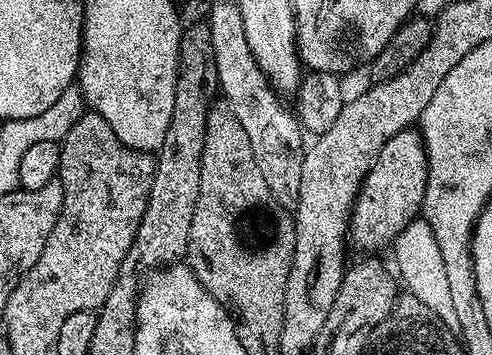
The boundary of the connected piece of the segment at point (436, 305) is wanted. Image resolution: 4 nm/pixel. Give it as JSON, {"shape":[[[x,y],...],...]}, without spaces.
{"shape":[[[422,219],[410,221],[403,231],[394,239],[395,265],[398,280],[408,294],[420,301],[445,328],[458,330],[457,310],[453,307],[453,295],[449,291],[449,275],[445,272],[445,259],[441,259],[441,247],[437,247],[437,238],[429,227],[429,223]]]}

